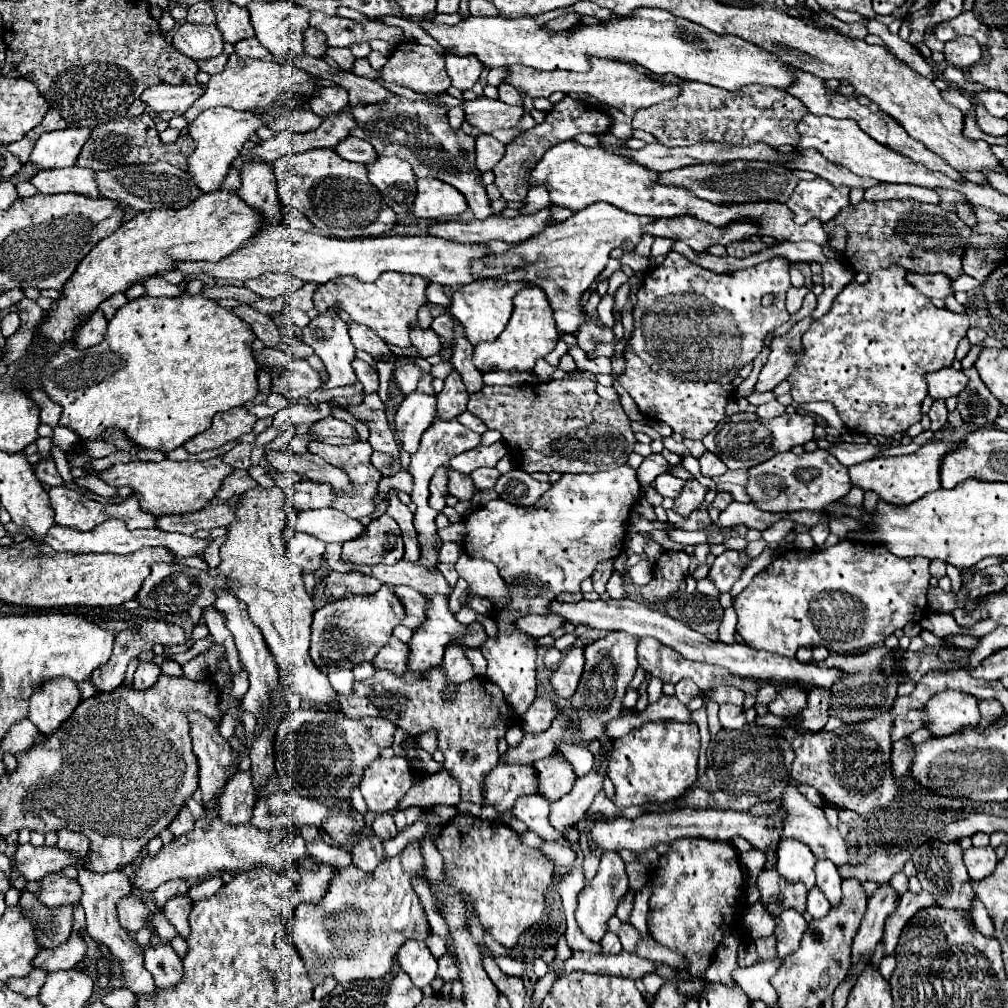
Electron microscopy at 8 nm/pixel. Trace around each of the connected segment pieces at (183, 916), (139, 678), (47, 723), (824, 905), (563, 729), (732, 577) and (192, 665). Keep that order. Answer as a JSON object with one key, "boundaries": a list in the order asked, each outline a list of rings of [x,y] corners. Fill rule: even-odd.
{"boundaries":[[[[175,895],[163,905],[163,915],[167,921],[177,929],[177,933],[185,939],[189,935],[189,923],[187,917],[191,913],[191,899],[187,895]]],[[[139,663],[139,667],[137,667],[137,671],[135,671],[135,677],[133,677],[133,687],[135,689],[147,689],[147,687],[151,687],[155,681],[157,681],[157,677],[159,677],[159,667],[155,665],[155,663]]],[[[49,679],[31,695],[27,719],[43,733],[51,735],[79,705],[79,689],[71,679]]],[[[813,887],[809,891],[809,899],[807,899],[807,911],[811,913],[811,917],[813,919],[823,919],[829,909],[831,909],[831,905],[827,903],[825,895],[819,891],[819,887]]],[[[557,717],[551,727],[539,735],[525,735],[517,747],[509,747],[505,755],[501,755],[499,763],[535,763],[543,757],[549,757],[555,751],[555,743],[567,735],[571,727],[571,719]]],[[[725,551],[723,555],[719,555],[715,559],[715,563],[711,565],[709,569],[709,575],[707,575],[715,587],[719,591],[729,591],[733,587],[733,583],[741,577],[741,567],[739,567],[739,551]]],[[[213,645],[209,651],[201,653],[199,657],[191,659],[183,665],[183,675],[191,681],[211,681],[211,677],[217,673],[217,663],[221,655],[225,653],[223,645]]]]}

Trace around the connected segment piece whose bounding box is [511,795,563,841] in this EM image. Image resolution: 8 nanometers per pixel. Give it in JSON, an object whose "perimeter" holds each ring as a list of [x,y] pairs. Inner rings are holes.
{"perimeter":[[[523,795],[515,801],[511,813],[545,841],[561,841],[563,837],[549,825],[549,801],[541,795]]]}

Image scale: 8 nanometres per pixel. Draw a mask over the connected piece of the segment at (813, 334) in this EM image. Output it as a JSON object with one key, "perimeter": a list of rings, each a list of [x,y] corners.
{"perimeter":[[[891,265],[869,275],[865,285],[849,283],[833,301],[831,309],[801,337],[803,355],[797,359],[787,381],[791,383],[791,397],[797,403],[829,401],[847,429],[865,435],[893,437],[905,433],[913,423],[921,421],[921,403],[927,397],[925,373],[951,367],[955,349],[969,329],[967,313],[957,315],[949,309],[937,309],[931,299],[923,297],[905,281],[905,269]]]}

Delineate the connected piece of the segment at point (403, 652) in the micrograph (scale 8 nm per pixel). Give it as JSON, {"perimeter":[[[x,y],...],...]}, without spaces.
{"perimeter":[[[391,637],[371,663],[375,669],[385,669],[385,671],[393,671],[395,675],[403,675],[407,655],[409,655],[409,647],[401,643],[397,637]]]}

